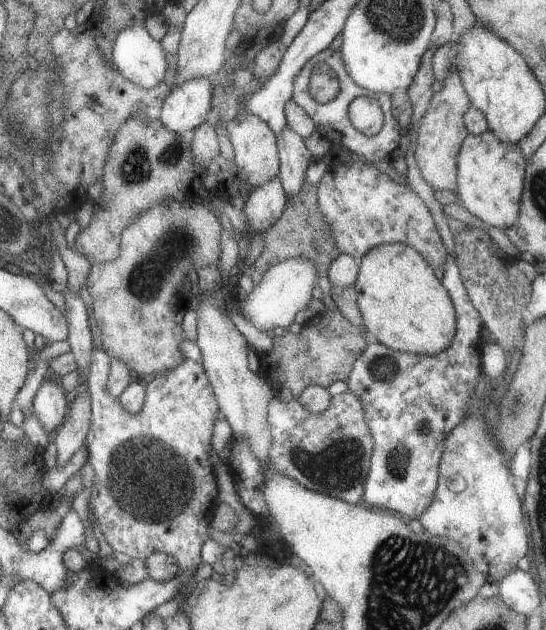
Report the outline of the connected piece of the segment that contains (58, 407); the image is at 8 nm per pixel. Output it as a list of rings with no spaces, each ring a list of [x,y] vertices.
[[[49,377],[41,382],[34,398],[33,413],[40,426],[52,436],[68,415],[67,393],[63,390],[59,377]]]

